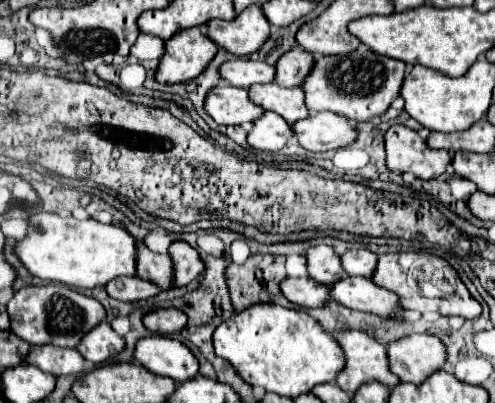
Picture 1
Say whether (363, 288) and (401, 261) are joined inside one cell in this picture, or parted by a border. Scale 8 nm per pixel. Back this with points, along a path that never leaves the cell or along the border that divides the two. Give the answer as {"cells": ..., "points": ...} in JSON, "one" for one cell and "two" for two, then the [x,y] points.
{"cells":"two","points":[[372,279],[374,284],[395,292],[398,298],[400,298],[400,304],[404,308]]}

